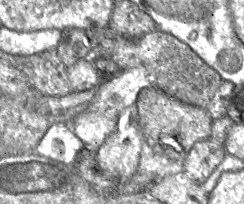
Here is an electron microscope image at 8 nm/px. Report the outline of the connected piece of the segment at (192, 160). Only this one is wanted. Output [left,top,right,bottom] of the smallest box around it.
[183,137,226,184]

